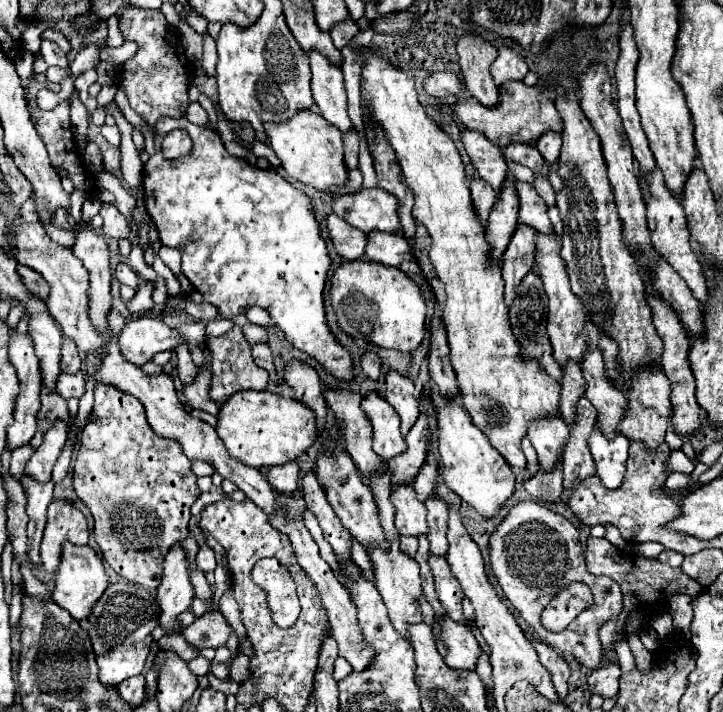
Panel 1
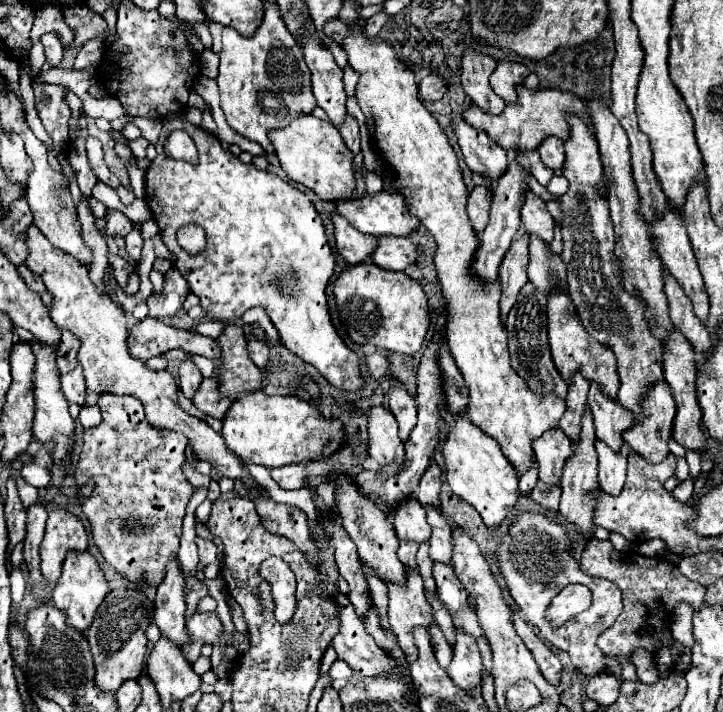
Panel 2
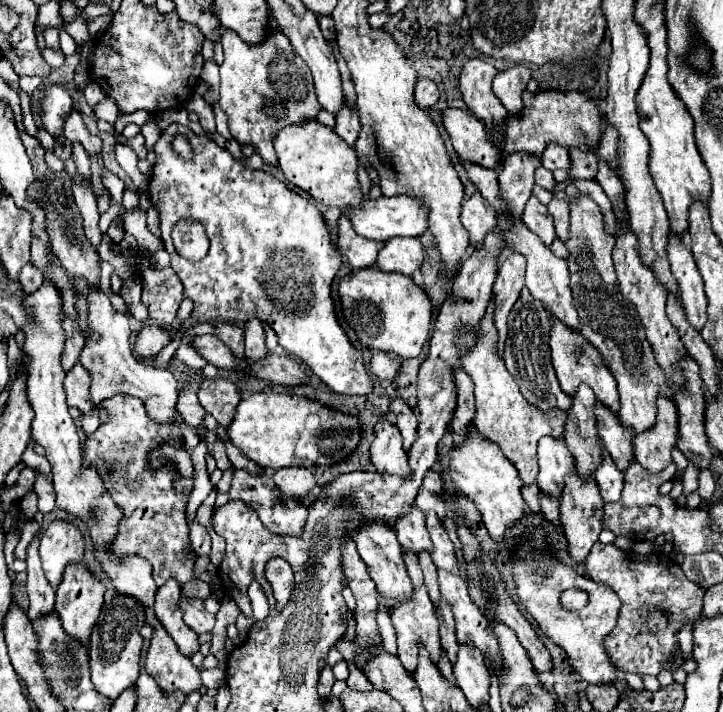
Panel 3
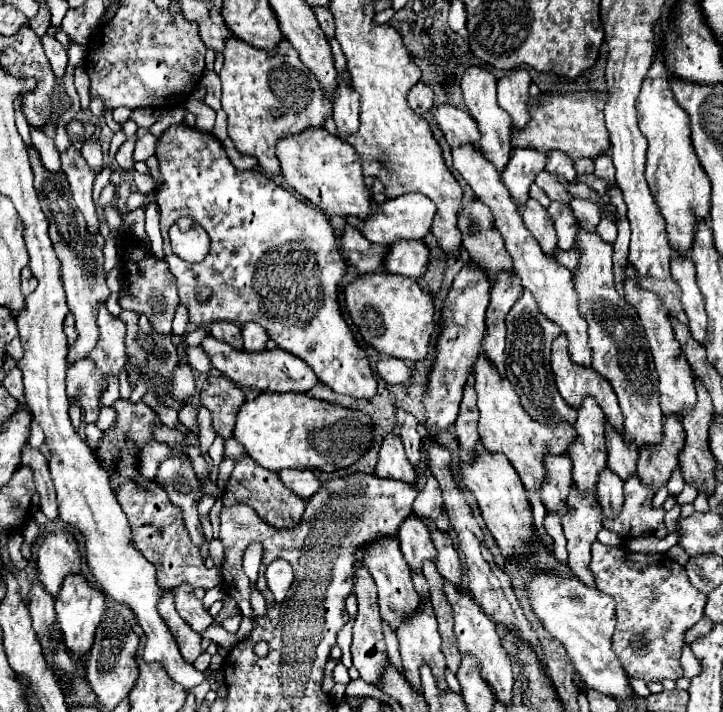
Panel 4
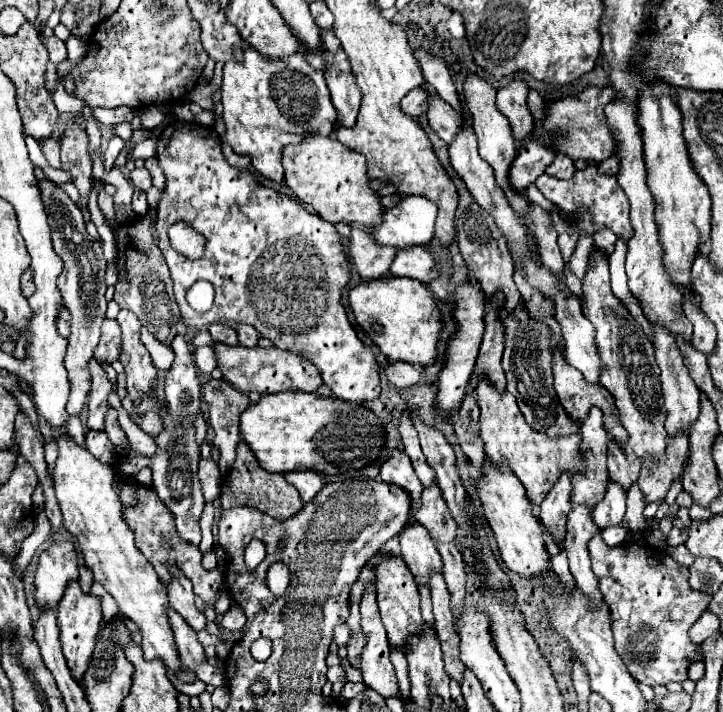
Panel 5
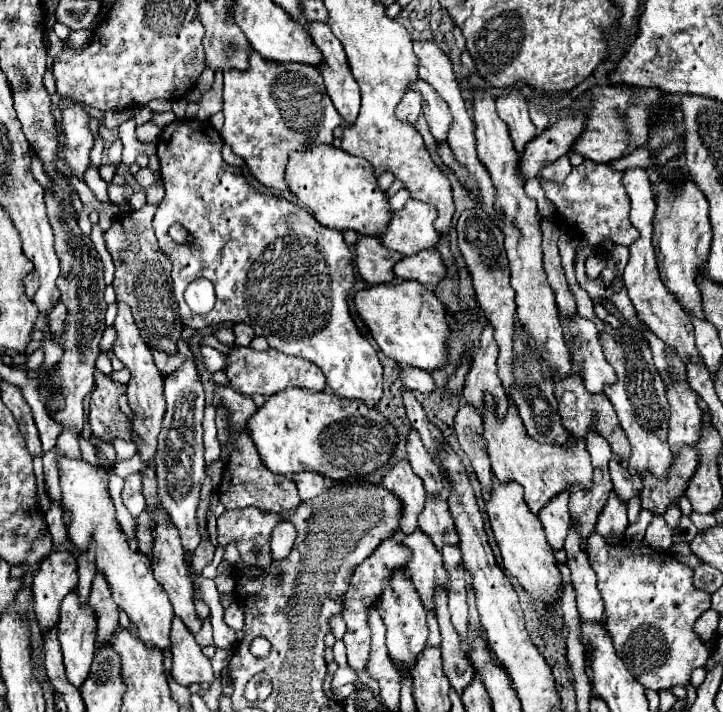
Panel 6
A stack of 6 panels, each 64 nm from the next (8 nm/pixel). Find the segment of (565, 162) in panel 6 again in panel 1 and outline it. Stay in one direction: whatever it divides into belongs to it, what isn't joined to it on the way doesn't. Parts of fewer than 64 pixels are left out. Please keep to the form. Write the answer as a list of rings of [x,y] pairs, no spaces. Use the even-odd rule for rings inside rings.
[[[544,132],[544,136],[540,136],[540,140],[536,142],[536,148],[540,150],[540,154],[546,162],[558,160],[560,146],[562,146],[562,134],[560,132]]]

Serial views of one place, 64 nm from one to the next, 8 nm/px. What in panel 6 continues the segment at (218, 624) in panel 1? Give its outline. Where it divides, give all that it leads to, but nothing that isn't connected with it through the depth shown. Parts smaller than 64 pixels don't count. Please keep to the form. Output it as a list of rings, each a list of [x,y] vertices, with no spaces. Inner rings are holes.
[[[160,508],[160,512],[156,514],[154,554],[156,554],[156,564],[152,562],[154,576],[156,576],[156,580],[162,584],[162,588],[168,592],[170,604],[172,604],[172,608],[174,608],[174,614],[182,618],[182,622],[190,628],[192,634],[198,634],[198,630],[202,628],[202,620],[198,618],[196,608],[194,608],[194,600],[192,600],[194,584],[192,584],[192,580],[190,580],[186,562],[184,562],[184,548],[182,548],[182,544],[180,544],[180,536],[178,536],[176,526],[172,524],[172,520],[170,520],[170,516],[168,516],[168,512],[166,512],[164,508]]]

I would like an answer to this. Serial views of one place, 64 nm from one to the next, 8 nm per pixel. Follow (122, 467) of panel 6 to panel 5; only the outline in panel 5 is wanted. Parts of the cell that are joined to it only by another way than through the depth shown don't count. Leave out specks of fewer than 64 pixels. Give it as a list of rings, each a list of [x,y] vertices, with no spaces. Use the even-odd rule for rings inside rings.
[[[176,336],[170,344],[170,348],[174,350],[176,358],[172,368],[166,374],[166,400],[168,400],[168,408],[170,414],[166,418],[162,418],[164,422],[164,430],[162,434],[156,438],[158,444],[158,452],[152,458],[144,458],[143,455],[131,452],[126,456],[126,460],[122,458],[118,464],[118,468],[114,468],[116,475],[126,478],[136,476],[140,469],[144,467],[152,468],[152,476],[154,476],[154,490],[158,492],[158,496],[166,502],[166,506],[174,512],[176,516],[176,530],[178,534],[195,546],[199,546],[201,541],[201,529],[199,526],[200,516],[204,510],[204,496],[202,496],[202,488],[200,488],[200,480],[198,480],[198,446],[196,446],[196,438],[194,438],[194,426],[192,426],[192,416],[196,412],[200,412],[200,382],[198,382],[198,370],[192,362],[192,352],[188,342],[184,340],[184,336]]]

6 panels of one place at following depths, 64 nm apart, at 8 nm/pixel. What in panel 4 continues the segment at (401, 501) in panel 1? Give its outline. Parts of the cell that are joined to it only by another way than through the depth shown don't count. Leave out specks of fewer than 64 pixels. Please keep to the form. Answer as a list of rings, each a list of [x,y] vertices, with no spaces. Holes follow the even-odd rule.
[[[416,514],[404,520],[398,532],[398,540],[400,540],[400,550],[412,570],[422,570],[424,560],[436,558],[436,548],[430,540],[430,534],[424,522]]]

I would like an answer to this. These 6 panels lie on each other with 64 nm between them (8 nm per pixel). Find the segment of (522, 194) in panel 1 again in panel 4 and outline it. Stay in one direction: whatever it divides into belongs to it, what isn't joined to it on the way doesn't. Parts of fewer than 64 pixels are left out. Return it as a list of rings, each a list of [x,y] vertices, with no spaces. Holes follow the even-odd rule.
[[[530,198],[524,204],[524,224],[528,226],[528,230],[532,232],[532,236],[540,242],[540,246],[544,248],[546,254],[552,254],[556,248],[556,232],[554,232],[554,224],[552,218],[548,214],[548,210],[534,198]]]

